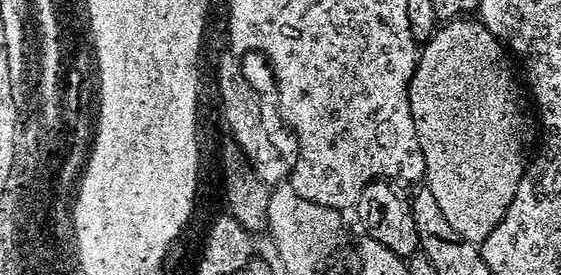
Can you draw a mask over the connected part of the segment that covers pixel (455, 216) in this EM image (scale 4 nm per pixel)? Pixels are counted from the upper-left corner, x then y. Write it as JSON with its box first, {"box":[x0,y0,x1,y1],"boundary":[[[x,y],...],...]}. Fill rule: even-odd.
{"box":[408,16,526,244],"boundary":[[[461,16],[455,20],[448,20],[437,29],[429,42],[423,43],[418,54],[416,71],[408,85],[408,99],[410,100],[410,112],[414,116],[414,128],[418,132],[418,144],[422,148],[424,157],[424,178],[426,189],[434,192],[434,200],[438,200],[438,208],[446,215],[446,221],[450,223],[452,234],[457,238],[463,238],[466,242],[477,244],[484,242],[490,232],[506,216],[506,208],[510,208],[510,200],[514,200],[514,192],[518,192],[518,180],[522,180],[526,165],[526,154],[524,158],[524,106],[520,103],[520,86],[516,83],[516,74],[508,63],[509,55],[505,47],[495,36],[488,31],[483,22],[473,20],[471,17]]]}

